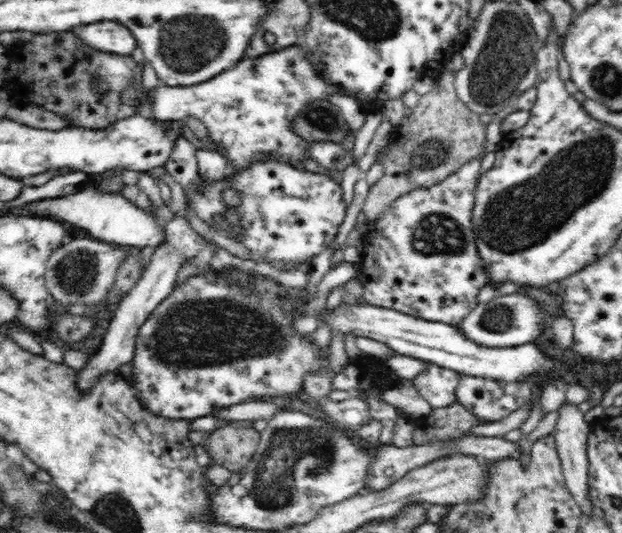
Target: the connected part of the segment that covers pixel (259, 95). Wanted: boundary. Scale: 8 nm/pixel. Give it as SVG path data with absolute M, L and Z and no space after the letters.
M300 45L287 46L277 52L263 54L259 58L242 58L235 67L225 70L222 74L211 78L207 82L201 82L195 86L159 86L147 94L143 102L139 102L139 108L135 108L135 115L144 115L149 119L162 121L182 120L186 116L195 117L201 121L208 131L208 137L216 146L219 153L227 157L233 175L241 169L250 167L259 161L279 161L289 163L296 169L301 169L299 160L309 158L308 147L310 142L299 137L293 131L292 122L301 110L317 100L323 100L327 96L350 96L347 90L335 85L325 83L323 72L310 60L310 54L302 50Z

